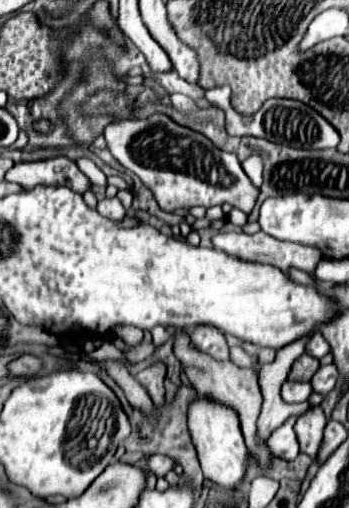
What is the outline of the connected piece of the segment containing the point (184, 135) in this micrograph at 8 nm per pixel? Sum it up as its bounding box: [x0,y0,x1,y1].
[103,114,259,214]

